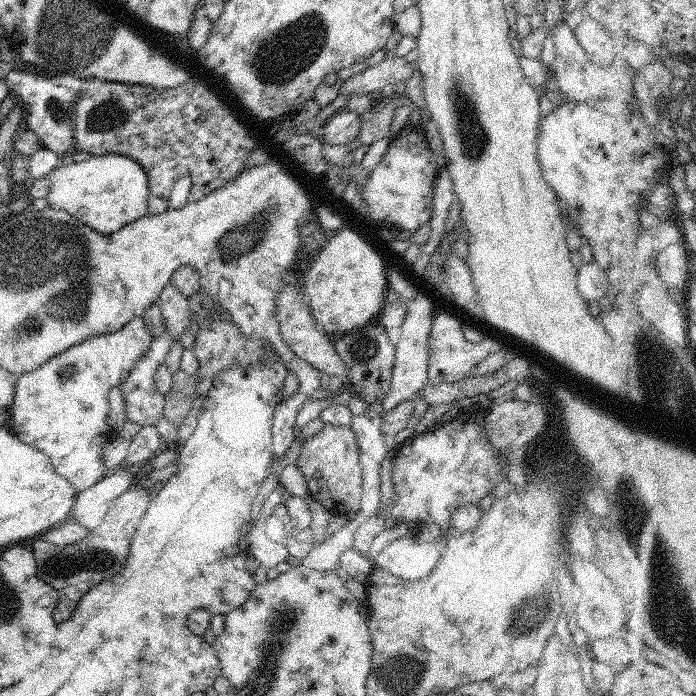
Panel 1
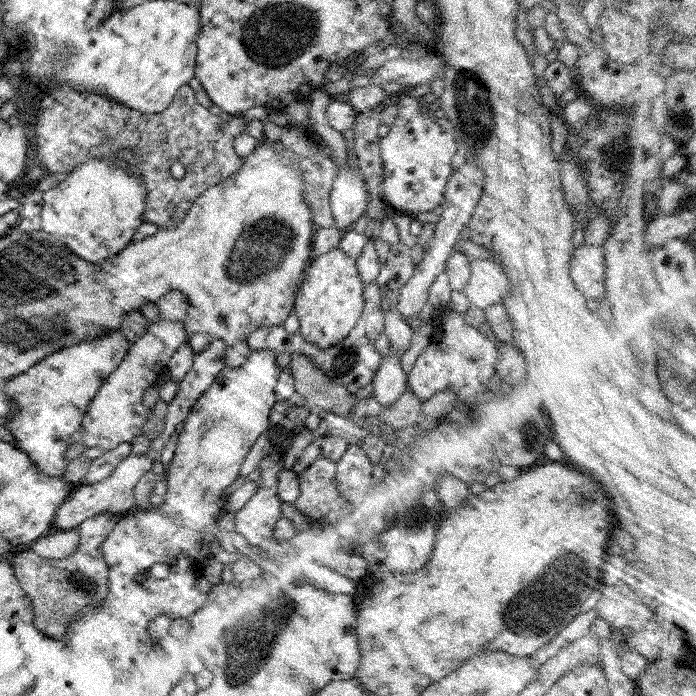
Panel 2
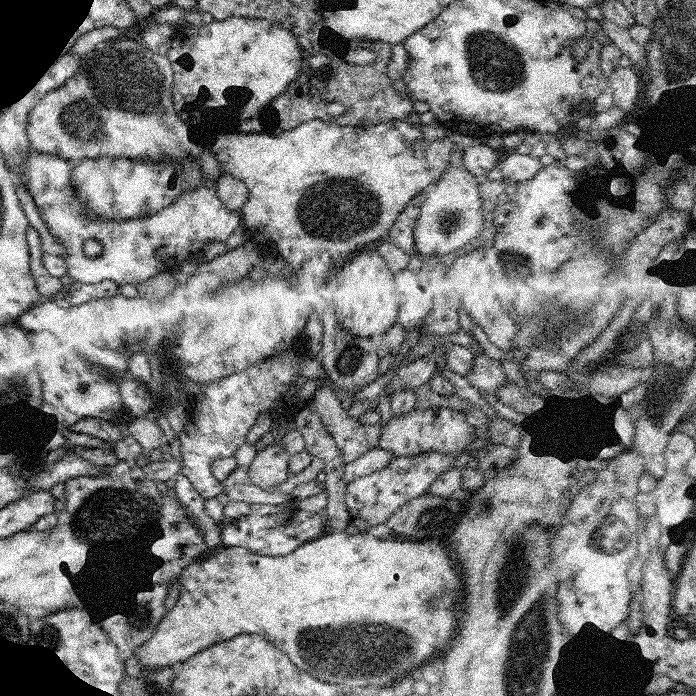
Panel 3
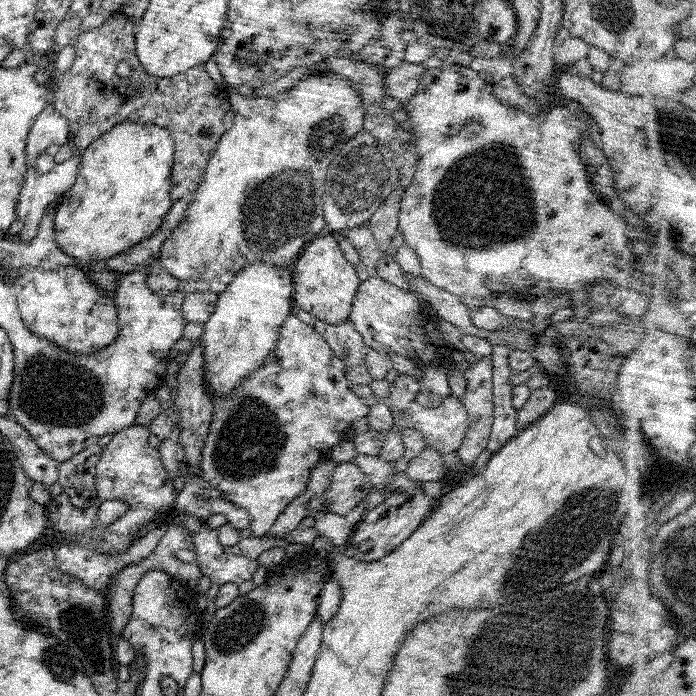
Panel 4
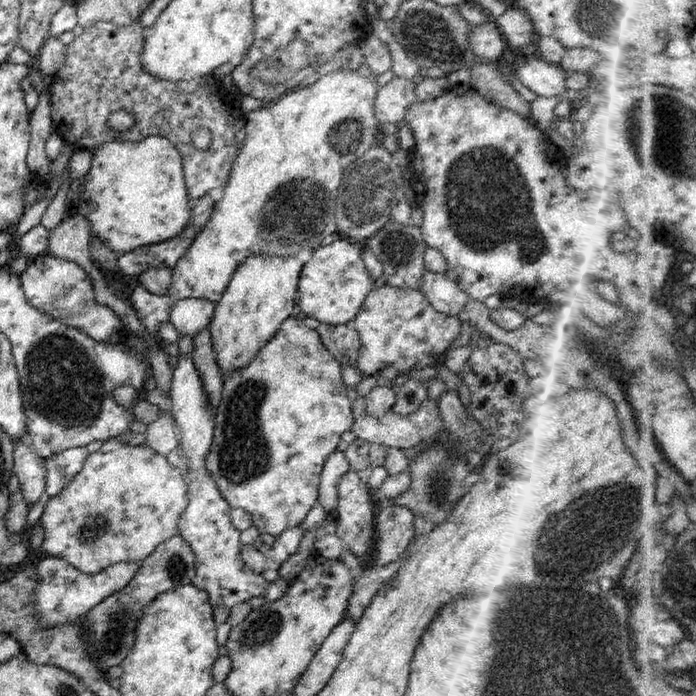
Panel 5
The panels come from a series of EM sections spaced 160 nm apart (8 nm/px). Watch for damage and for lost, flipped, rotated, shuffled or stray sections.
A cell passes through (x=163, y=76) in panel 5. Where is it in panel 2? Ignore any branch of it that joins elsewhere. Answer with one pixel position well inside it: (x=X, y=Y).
(x=142, y=58)

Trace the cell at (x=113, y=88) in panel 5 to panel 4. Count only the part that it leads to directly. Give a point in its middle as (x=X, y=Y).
(x=196, y=113)

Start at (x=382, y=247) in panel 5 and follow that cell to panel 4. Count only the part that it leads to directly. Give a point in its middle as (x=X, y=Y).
(x=369, y=251)

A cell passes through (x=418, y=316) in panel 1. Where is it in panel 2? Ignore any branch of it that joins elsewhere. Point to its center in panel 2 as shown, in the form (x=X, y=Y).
(x=389, y=382)

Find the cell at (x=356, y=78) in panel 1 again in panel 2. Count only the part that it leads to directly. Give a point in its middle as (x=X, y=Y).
(x=407, y=73)

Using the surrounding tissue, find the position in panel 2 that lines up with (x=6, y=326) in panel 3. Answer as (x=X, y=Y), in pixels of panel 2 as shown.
(x=50, y=533)

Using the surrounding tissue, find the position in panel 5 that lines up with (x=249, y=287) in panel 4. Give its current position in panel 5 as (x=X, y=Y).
(x=248, y=299)

